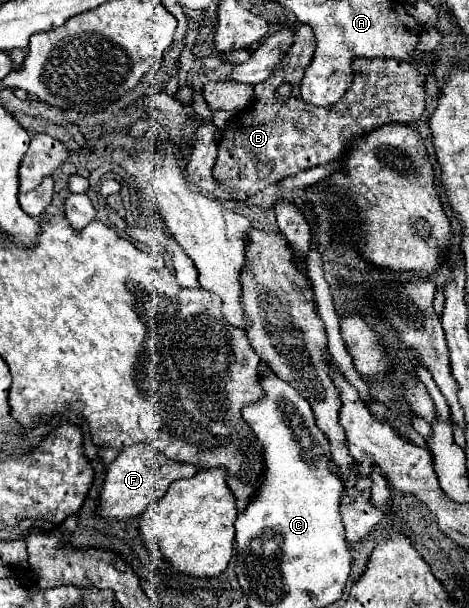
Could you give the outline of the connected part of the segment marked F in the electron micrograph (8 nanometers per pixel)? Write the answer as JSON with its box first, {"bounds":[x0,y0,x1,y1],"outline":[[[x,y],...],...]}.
{"bounds":[99,445,197,519],"outline":[[[131,445],[123,447],[119,457],[107,467],[105,485],[101,489],[101,505],[99,515],[105,519],[123,519],[143,513],[151,503],[161,499],[169,485],[177,479],[189,479],[197,473],[197,467],[191,467],[189,463],[175,463],[173,459],[167,459],[163,453],[147,447],[147,445]]]}

